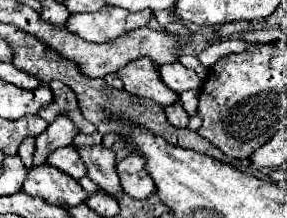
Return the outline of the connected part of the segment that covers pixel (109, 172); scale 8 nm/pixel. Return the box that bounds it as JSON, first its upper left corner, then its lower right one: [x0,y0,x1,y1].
[79,146,125,198]

